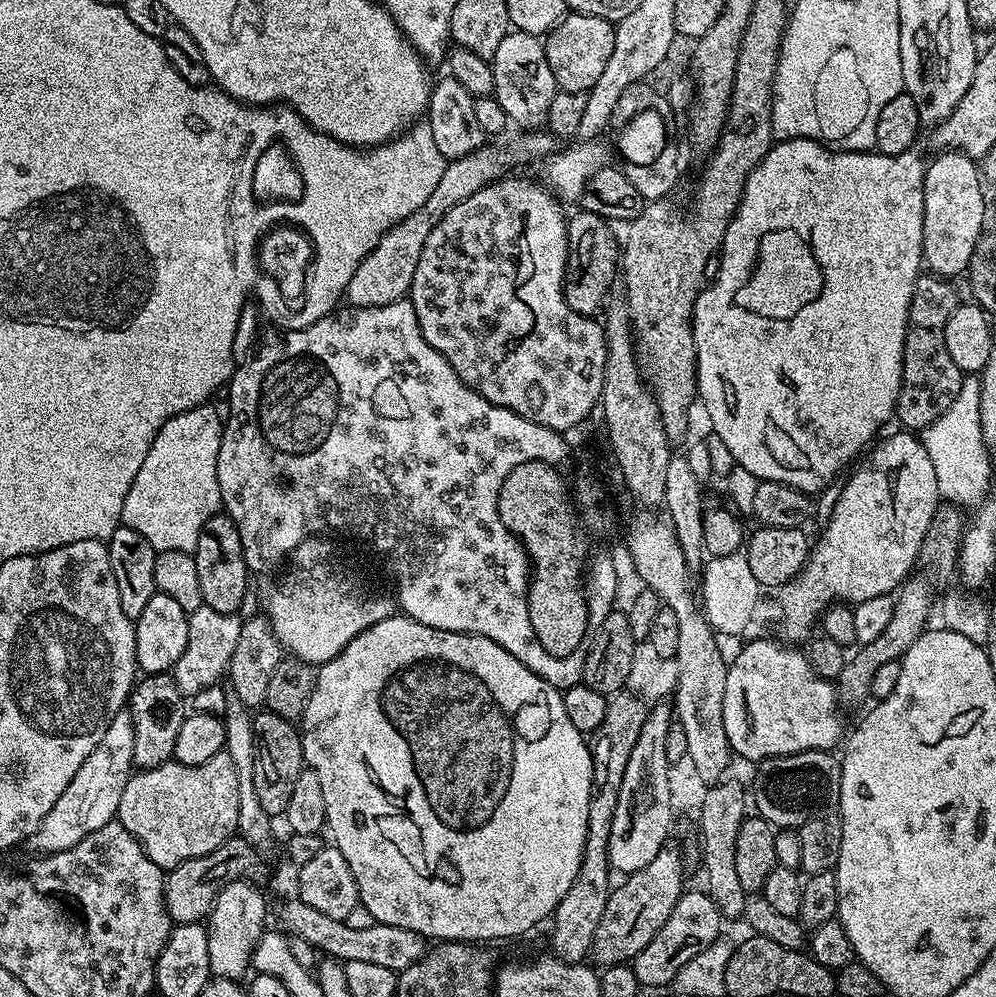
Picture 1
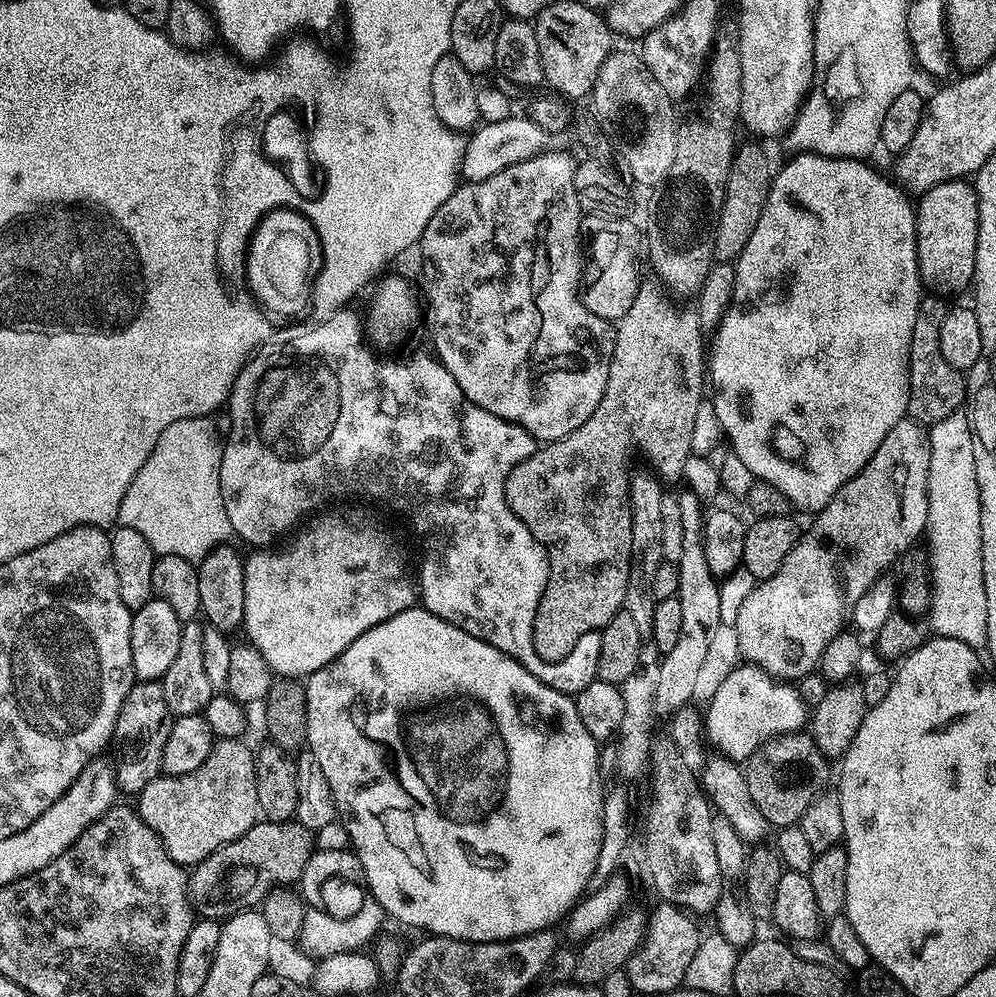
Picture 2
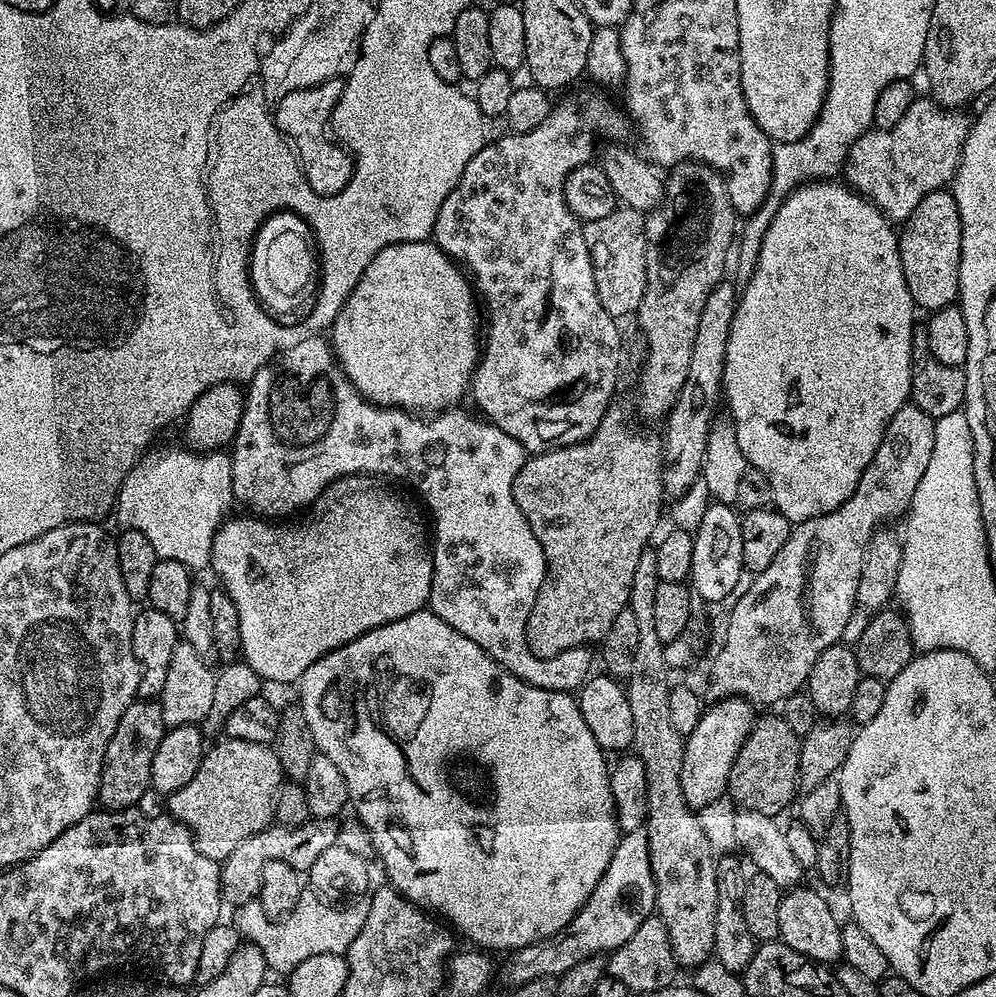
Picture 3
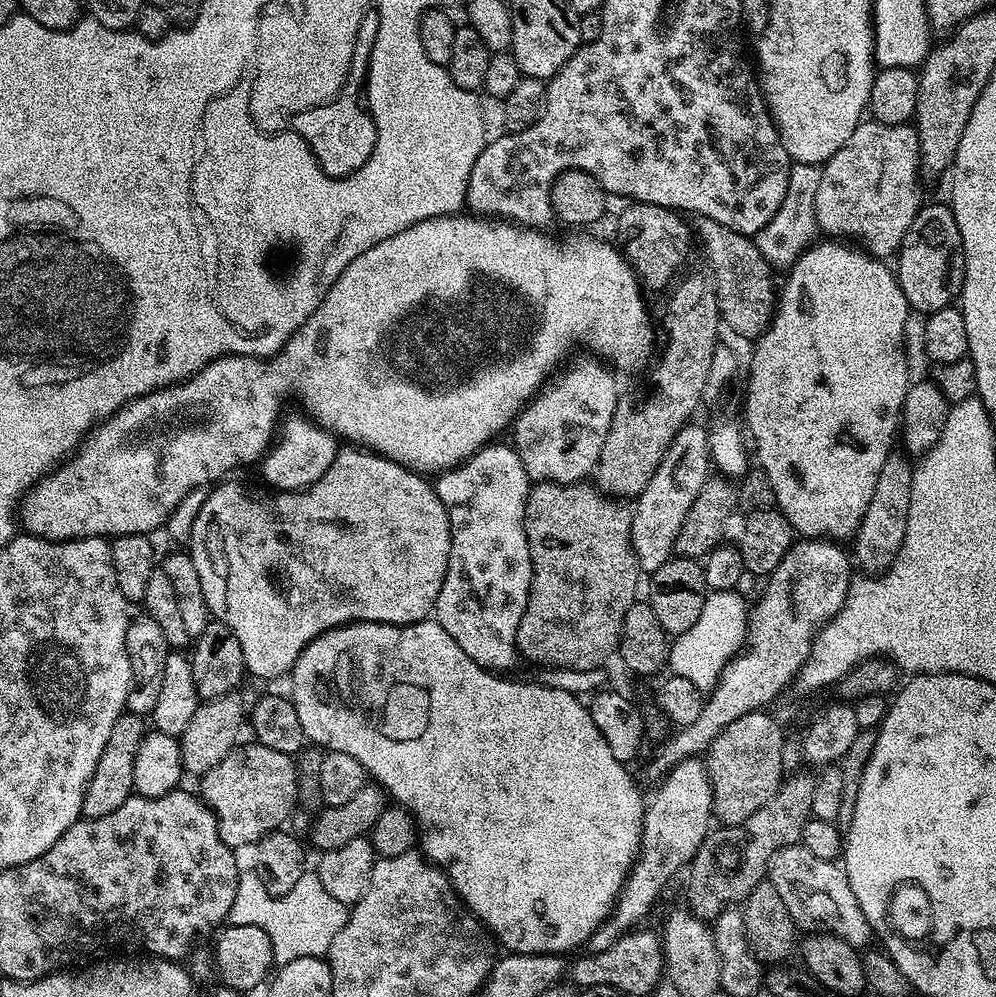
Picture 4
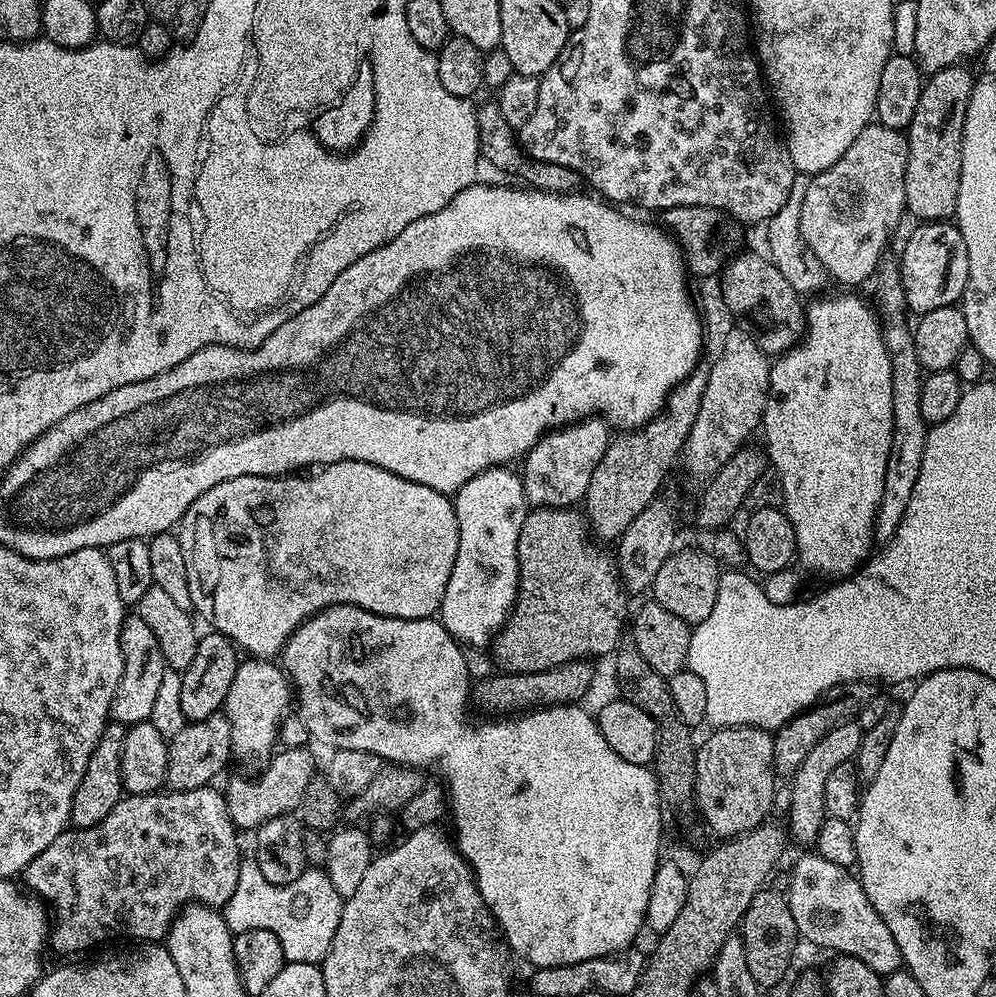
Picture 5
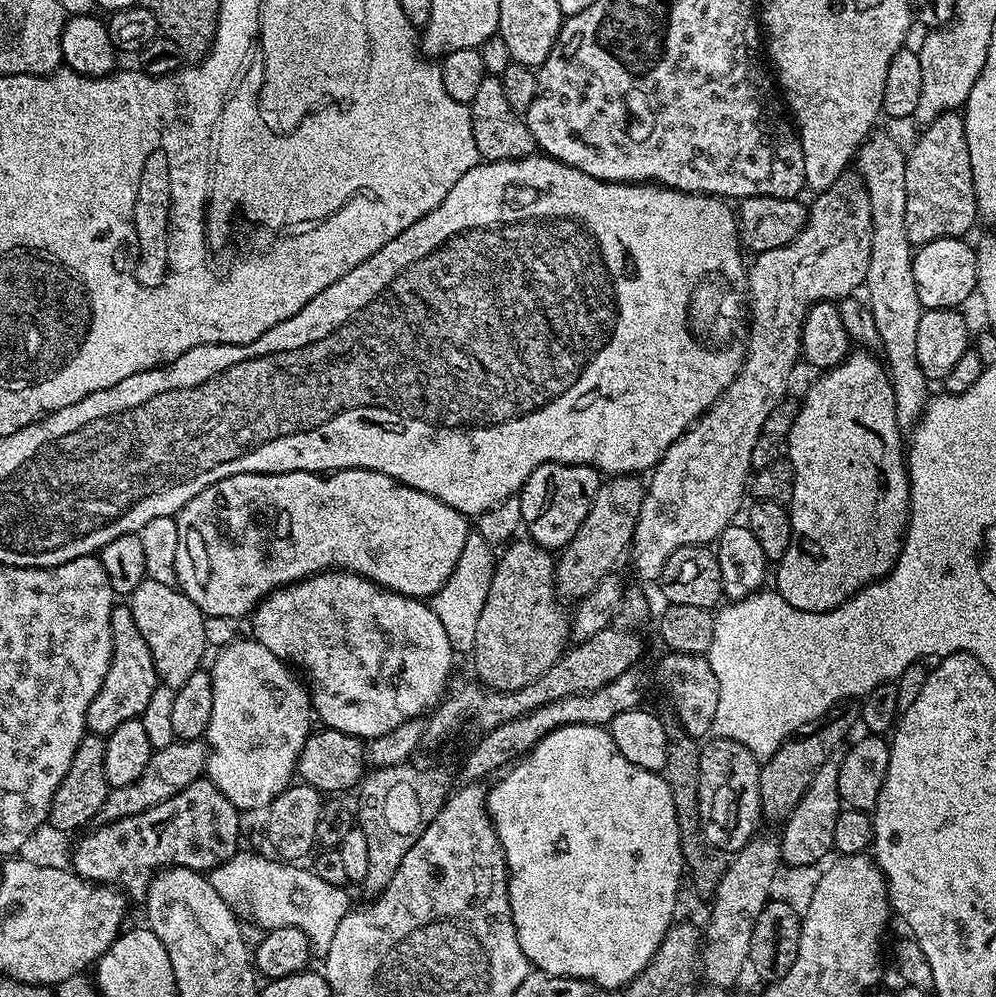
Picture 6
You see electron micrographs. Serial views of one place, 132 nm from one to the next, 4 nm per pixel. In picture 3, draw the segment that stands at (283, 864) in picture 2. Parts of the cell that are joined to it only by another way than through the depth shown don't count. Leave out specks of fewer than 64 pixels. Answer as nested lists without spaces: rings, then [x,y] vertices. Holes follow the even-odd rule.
[[[310,818],[297,828],[269,826],[246,838],[246,842],[242,842],[242,846],[234,849],[220,864],[220,895],[223,903],[237,906],[257,899],[260,895],[260,871],[266,862],[286,862],[286,866],[294,866],[297,872],[307,873],[308,868],[314,866],[314,858],[336,844],[339,829],[340,825],[335,819]]]

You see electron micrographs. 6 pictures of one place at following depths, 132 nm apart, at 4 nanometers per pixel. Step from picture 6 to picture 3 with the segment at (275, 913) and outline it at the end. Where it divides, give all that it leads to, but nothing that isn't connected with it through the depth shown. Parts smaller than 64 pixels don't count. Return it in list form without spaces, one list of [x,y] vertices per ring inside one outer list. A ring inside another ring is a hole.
[[[305,891],[300,896],[298,905],[291,913],[279,921],[272,921],[262,910],[259,899],[237,905],[233,909],[230,922],[241,937],[262,950],[263,958],[268,968],[278,972],[280,976],[287,975],[295,969],[300,962],[306,961],[317,954],[347,953],[350,942],[361,932],[370,914],[370,900],[357,899],[342,910],[330,905],[323,897],[313,891]]]

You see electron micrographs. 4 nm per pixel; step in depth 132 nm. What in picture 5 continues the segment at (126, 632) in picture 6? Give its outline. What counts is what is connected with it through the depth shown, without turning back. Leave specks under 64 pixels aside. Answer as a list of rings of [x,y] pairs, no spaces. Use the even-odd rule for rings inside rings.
[[[135,614],[125,615],[120,635],[124,669],[122,678],[118,682],[118,690],[112,699],[111,719],[115,723],[131,726],[140,724],[150,718],[150,710],[154,710],[158,685],[162,683],[162,674],[166,670],[162,650],[158,650],[158,638],[150,631],[150,626],[142,622],[142,618]]]

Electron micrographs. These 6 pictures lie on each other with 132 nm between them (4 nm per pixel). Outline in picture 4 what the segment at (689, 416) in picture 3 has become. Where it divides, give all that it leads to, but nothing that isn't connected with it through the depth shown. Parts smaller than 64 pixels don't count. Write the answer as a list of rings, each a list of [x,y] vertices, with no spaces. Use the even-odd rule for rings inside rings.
[[[689,422],[684,425],[670,442],[668,452],[662,458],[654,478],[635,497],[632,508],[632,549],[640,563],[641,573],[651,574],[668,560],[673,559],[675,539],[682,529],[682,522],[690,511],[690,506],[698,497],[698,492],[710,477],[710,446],[708,445],[708,428],[705,425]]]

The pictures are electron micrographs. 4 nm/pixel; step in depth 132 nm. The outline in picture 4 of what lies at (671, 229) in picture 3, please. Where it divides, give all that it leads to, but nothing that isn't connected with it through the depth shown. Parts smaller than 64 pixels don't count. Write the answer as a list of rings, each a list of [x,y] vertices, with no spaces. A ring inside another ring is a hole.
[[[688,276],[680,285],[677,283],[671,289],[672,297],[664,308],[664,332],[668,337],[664,340],[664,349],[661,350],[648,381],[641,388],[621,391],[617,395],[614,418],[610,422],[606,442],[602,442],[602,454],[594,469],[597,485],[611,495],[635,498],[642,490],[646,490],[650,478],[654,478],[654,470],[658,470],[662,458],[667,454],[674,434],[678,434],[678,430],[682,430],[695,417],[692,415],[695,414],[696,407],[704,400],[706,378],[710,374],[710,358],[714,358],[718,343],[716,335],[722,331],[716,288],[713,281],[705,276]]]

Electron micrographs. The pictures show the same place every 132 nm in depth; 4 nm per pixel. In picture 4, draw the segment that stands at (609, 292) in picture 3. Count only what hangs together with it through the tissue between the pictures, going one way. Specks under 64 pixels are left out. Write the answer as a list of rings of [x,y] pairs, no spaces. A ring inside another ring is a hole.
[[[639,202],[629,204],[632,205],[621,214],[620,221],[616,224],[616,236],[620,239],[622,256],[635,273],[636,280],[645,289],[667,289],[673,283],[672,275],[679,270],[680,263],[688,252],[689,225],[683,224],[680,221],[683,219],[671,208]]]

